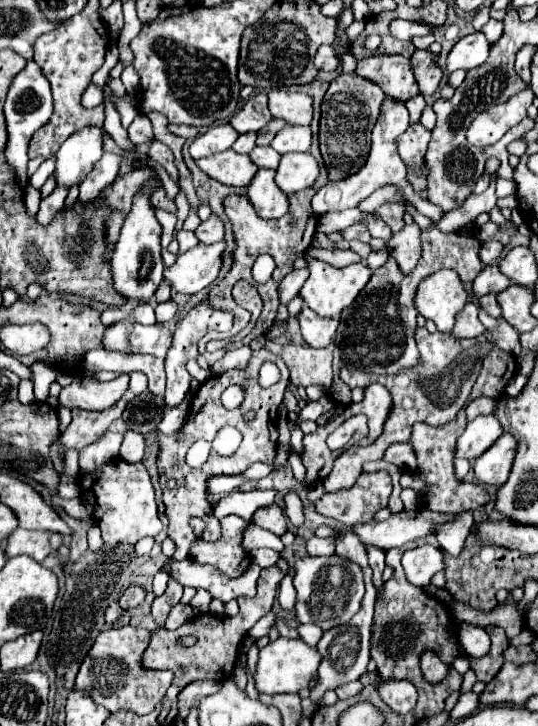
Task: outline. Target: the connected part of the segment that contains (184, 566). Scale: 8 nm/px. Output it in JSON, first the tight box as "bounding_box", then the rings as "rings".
{"bounding_box":[170,559,260,601],"rings":[[[170,559],[170,569],[174,577],[182,585],[190,585],[194,589],[206,589],[212,597],[220,601],[232,601],[238,597],[254,597],[256,581],[260,575],[260,567],[254,563],[242,577],[228,577],[210,565],[194,565],[190,559],[176,561]]]}

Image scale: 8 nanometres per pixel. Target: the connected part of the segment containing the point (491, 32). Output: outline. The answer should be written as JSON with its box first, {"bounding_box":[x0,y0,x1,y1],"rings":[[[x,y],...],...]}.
{"bounding_box":[482,19,502,45],"rings":[[[490,19],[490,21],[482,27],[482,33],[484,33],[484,37],[488,39],[488,43],[492,45],[492,43],[494,43],[494,41],[498,41],[498,39],[500,39],[500,35],[502,35],[502,21]]]}

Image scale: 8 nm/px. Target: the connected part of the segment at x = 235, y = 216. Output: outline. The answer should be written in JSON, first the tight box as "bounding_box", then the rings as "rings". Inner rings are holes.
{"bounding_box":[210,187,318,331],"rings":[[[310,187],[310,189],[306,189],[306,191],[300,191],[300,193],[290,195],[290,211],[286,213],[286,217],[282,217],[282,219],[270,219],[270,221],[266,221],[266,219],[262,219],[262,217],[256,215],[256,211],[254,211],[254,207],[250,205],[248,197],[244,197],[244,195],[230,195],[230,197],[226,197],[224,209],[226,209],[226,215],[230,217],[230,221],[232,221],[232,227],[234,227],[234,235],[236,235],[236,255],[234,255],[234,267],[232,267],[230,275],[212,289],[212,293],[210,293],[210,305],[214,305],[216,309],[232,311],[234,303],[232,303],[232,293],[230,293],[230,291],[232,291],[232,287],[234,287],[236,281],[246,279],[250,285],[254,285],[254,287],[258,289],[258,293],[260,293],[260,297],[262,297],[262,301],[264,301],[264,309],[262,309],[262,313],[260,313],[260,325],[262,325],[262,329],[268,331],[268,329],[272,327],[272,321],[274,321],[276,311],[278,311],[278,305],[280,305],[280,301],[278,301],[278,291],[276,291],[276,289],[278,289],[278,283],[280,283],[280,279],[282,279],[286,273],[290,273],[290,271],[294,269],[294,261],[296,261],[298,257],[304,257],[304,253],[306,253],[306,249],[310,247],[312,237],[314,237],[314,233],[316,233],[318,217],[314,215],[314,211],[312,211],[312,207],[310,207],[310,199],[314,197],[314,193],[316,193],[316,191]],[[262,253],[268,253],[268,255],[274,257],[274,261],[276,261],[276,271],[272,273],[270,281],[266,281],[266,283],[260,285],[260,283],[254,283],[250,271],[252,271],[254,259],[256,259],[258,255],[262,255]]]}

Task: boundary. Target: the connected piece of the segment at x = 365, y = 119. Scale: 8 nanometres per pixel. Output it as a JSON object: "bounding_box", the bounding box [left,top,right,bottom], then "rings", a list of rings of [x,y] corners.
{"bounding_box":[320,73,386,181],"rings":[[[342,73],[330,83],[322,101],[320,117],[320,151],[324,155],[330,181],[338,181],[350,173],[356,173],[364,165],[370,147],[370,131],[386,99],[386,93],[378,87],[380,85],[356,73]]]}

